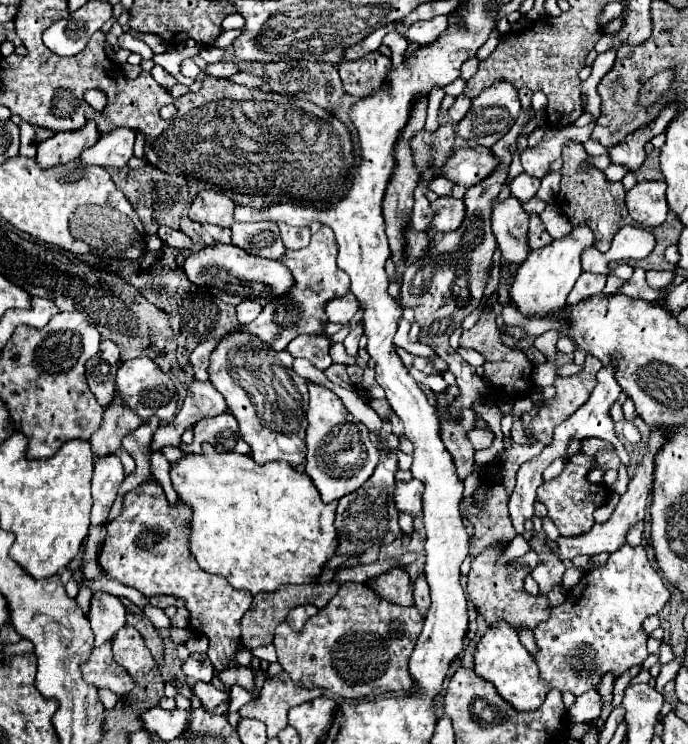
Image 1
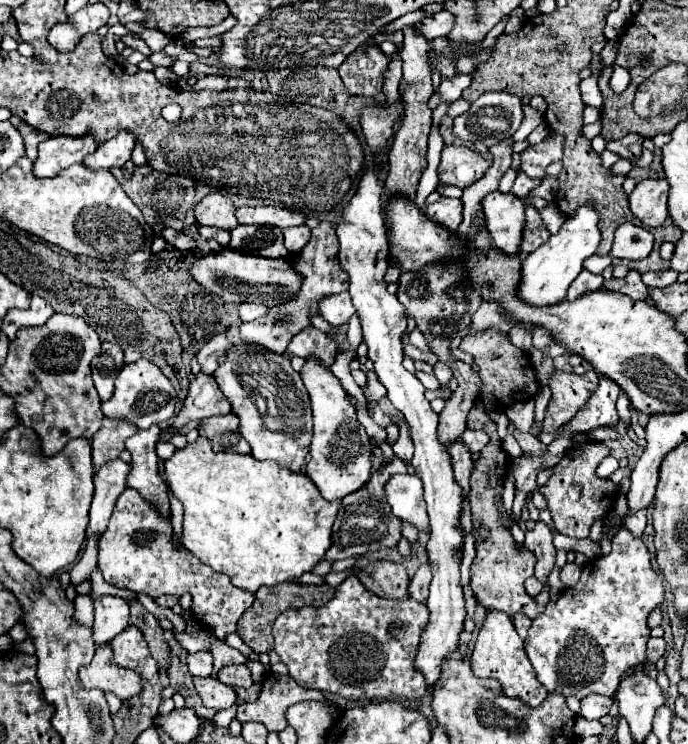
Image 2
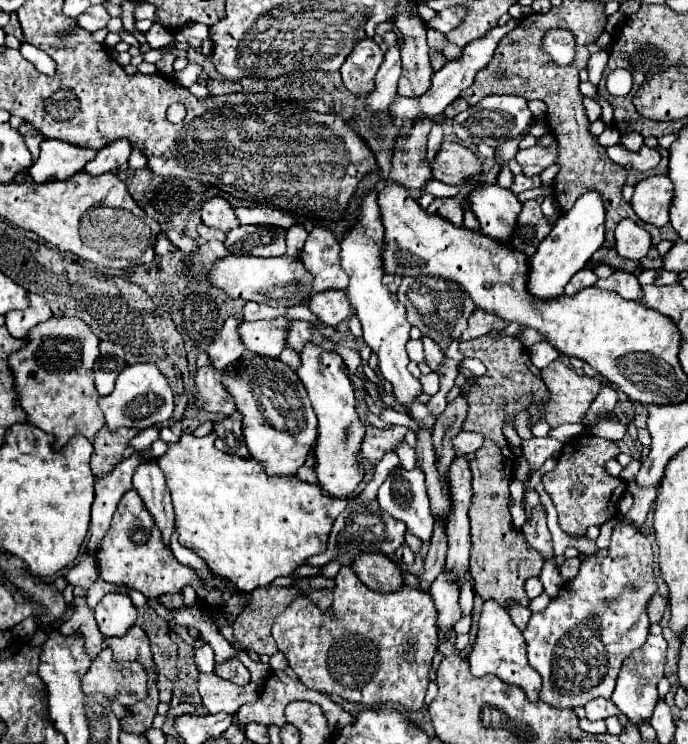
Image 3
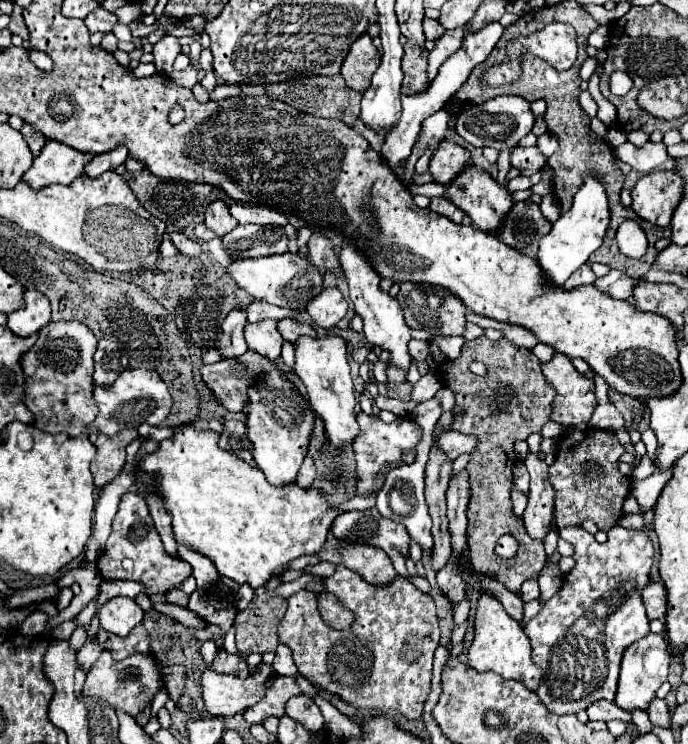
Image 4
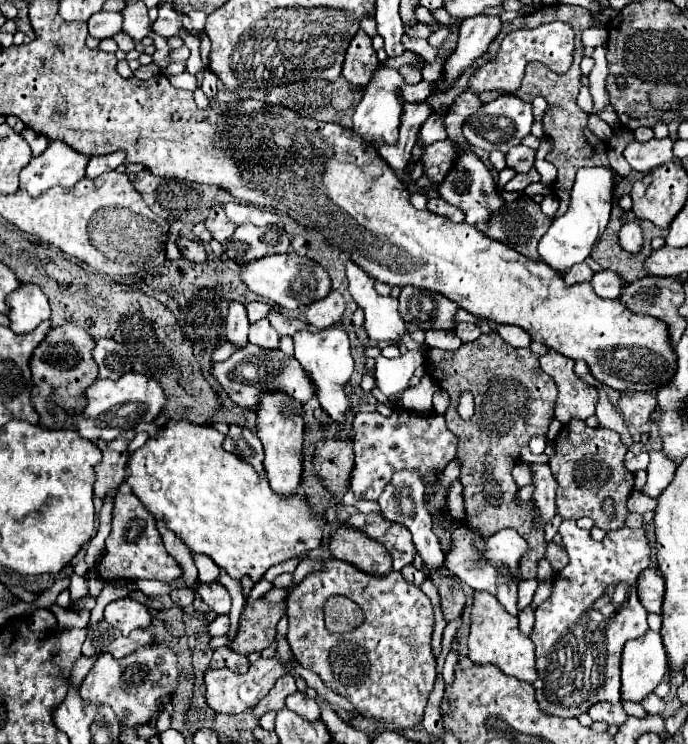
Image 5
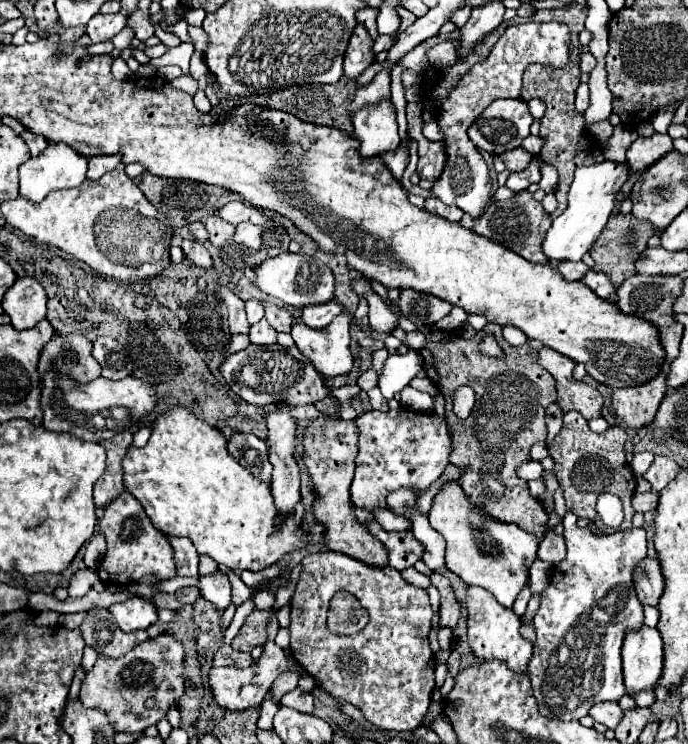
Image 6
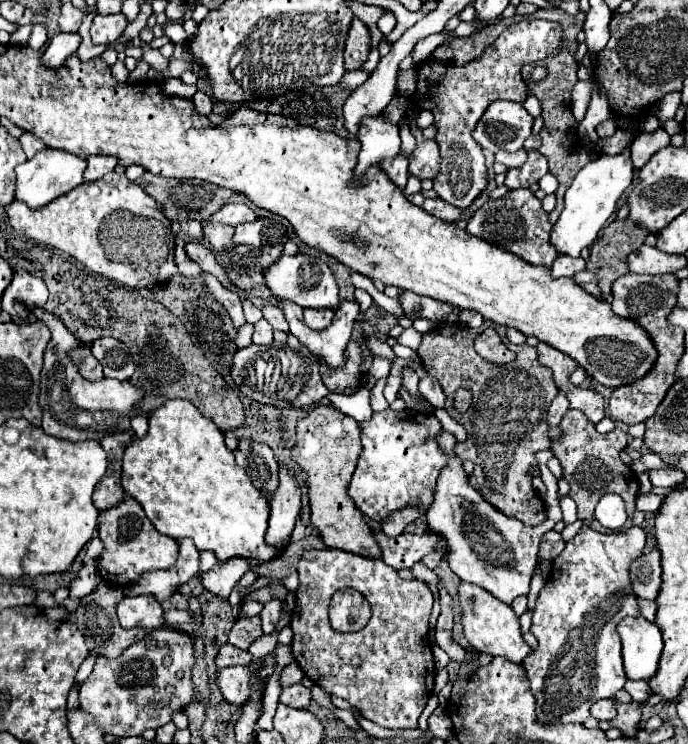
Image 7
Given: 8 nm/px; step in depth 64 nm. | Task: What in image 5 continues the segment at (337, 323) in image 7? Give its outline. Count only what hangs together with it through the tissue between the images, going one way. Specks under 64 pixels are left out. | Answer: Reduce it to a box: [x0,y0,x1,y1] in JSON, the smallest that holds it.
[292,324,354,422]

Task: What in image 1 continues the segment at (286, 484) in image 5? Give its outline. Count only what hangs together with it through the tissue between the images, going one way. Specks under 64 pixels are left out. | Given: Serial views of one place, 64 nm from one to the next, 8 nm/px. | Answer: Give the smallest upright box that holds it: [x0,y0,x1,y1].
[210,332,306,466]

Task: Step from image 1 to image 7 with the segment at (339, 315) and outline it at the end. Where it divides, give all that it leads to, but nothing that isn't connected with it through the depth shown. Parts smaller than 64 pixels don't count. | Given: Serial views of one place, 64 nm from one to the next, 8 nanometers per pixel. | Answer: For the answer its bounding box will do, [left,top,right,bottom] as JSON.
[304,310,334,330]

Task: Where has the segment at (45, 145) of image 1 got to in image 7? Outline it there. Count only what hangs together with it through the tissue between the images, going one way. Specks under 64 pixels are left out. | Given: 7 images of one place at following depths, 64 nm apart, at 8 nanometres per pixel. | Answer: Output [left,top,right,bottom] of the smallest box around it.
[14,148,86,210]

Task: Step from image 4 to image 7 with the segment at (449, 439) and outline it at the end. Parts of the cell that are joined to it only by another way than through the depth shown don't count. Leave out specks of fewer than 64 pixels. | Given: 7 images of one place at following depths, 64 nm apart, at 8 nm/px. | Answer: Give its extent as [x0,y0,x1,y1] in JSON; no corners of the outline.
[348,410,446,522]

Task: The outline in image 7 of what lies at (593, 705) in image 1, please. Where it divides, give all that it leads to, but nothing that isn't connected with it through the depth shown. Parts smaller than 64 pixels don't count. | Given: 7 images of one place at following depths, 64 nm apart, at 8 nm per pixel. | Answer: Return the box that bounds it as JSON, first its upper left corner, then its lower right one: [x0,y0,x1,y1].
[590,700,616,720]

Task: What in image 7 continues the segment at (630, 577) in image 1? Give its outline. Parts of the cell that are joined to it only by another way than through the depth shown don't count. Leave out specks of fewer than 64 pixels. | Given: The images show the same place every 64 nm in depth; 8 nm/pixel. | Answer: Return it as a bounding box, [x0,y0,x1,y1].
[522,494,646,724]

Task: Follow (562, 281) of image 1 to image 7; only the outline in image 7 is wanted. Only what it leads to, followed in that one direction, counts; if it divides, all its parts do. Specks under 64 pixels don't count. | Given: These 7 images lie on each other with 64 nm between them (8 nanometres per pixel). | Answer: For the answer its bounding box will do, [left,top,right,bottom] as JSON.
[550,144,634,256]

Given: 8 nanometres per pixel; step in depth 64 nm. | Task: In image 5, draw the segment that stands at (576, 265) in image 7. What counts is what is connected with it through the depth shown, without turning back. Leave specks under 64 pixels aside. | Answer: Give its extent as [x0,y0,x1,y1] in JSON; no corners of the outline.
[564,262,592,284]

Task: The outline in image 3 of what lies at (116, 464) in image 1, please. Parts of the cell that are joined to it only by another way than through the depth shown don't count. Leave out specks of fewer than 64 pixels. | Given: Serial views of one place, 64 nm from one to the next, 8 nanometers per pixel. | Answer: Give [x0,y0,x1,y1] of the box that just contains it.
[88,440,166,554]

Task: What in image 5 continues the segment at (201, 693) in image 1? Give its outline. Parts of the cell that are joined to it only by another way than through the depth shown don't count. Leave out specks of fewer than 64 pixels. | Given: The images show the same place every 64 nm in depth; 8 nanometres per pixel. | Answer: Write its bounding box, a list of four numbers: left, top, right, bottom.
[204,654,356,714]

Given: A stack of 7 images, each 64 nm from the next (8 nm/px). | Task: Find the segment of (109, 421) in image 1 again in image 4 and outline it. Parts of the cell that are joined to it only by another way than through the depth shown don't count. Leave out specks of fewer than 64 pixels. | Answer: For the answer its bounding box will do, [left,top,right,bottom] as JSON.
[90,428,138,490]

